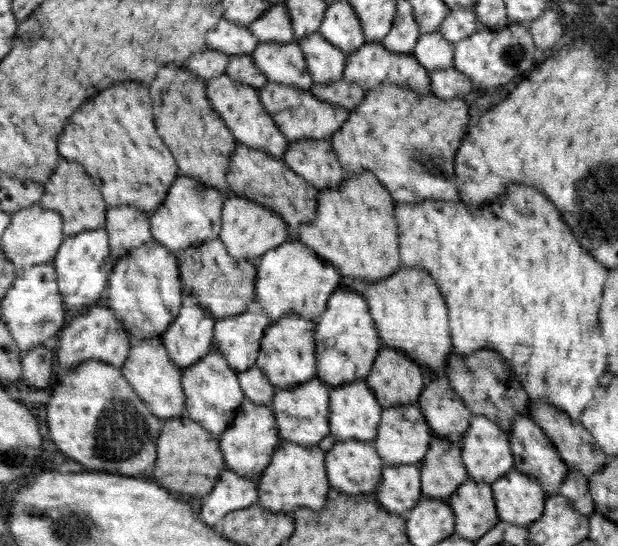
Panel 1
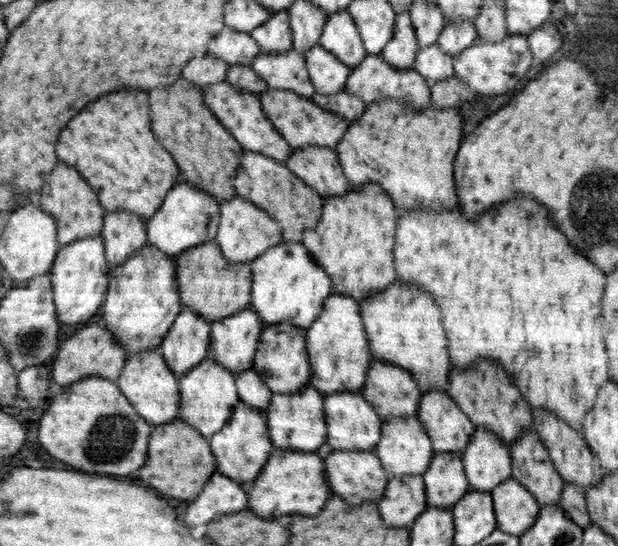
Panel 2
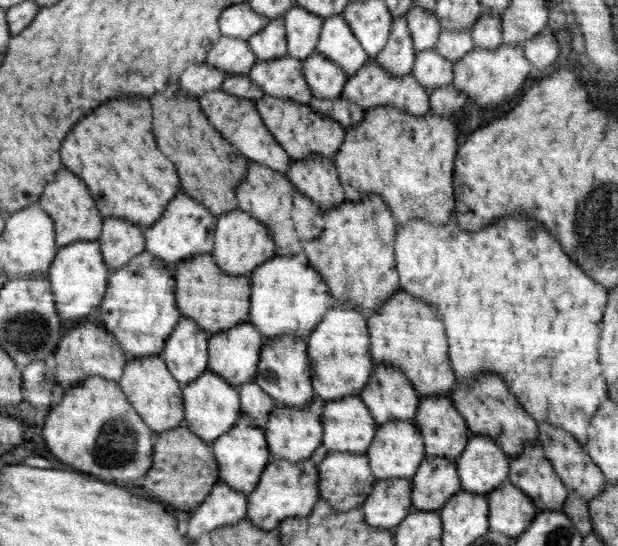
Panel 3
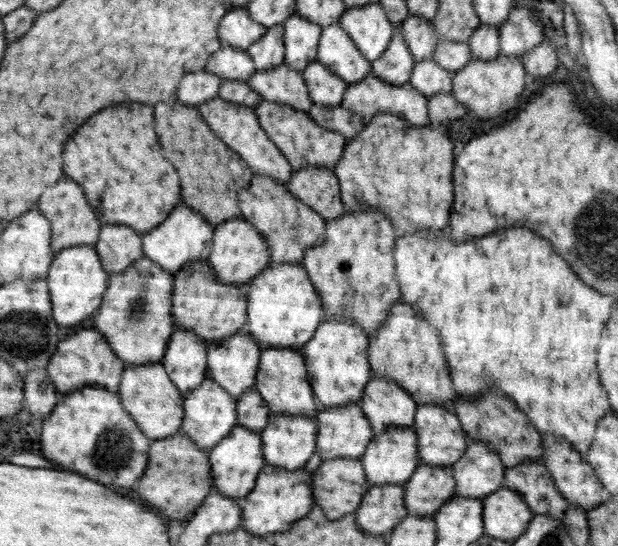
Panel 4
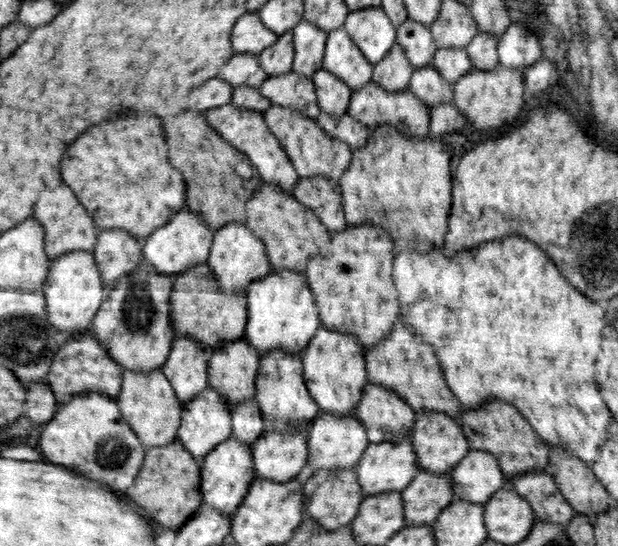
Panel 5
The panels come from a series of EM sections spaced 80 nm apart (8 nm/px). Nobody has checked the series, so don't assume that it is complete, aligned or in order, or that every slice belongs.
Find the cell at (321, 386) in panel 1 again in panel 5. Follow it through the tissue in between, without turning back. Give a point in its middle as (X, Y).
(279, 457)

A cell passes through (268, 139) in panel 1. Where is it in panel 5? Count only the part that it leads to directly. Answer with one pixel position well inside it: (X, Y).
(246, 129)

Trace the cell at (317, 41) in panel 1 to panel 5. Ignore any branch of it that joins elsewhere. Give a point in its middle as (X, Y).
(334, 95)

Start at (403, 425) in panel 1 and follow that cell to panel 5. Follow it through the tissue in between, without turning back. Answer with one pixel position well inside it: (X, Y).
(389, 466)

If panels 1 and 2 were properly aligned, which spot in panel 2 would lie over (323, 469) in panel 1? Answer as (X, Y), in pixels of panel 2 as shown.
(327, 471)

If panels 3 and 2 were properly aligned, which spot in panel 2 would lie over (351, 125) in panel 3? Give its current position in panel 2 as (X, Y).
(354, 127)

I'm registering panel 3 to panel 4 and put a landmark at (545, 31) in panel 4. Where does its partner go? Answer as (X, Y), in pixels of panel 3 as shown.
(545, 31)

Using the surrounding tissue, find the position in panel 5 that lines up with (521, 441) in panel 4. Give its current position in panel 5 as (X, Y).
(524, 440)

